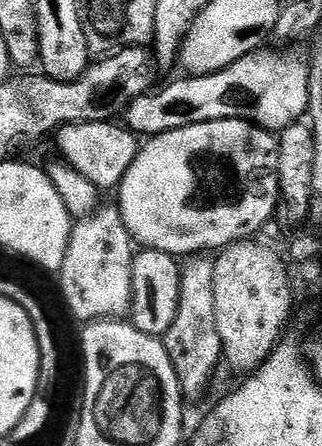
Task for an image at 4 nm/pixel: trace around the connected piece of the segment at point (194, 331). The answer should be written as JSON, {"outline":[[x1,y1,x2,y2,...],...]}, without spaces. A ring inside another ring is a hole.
{"outline":[[194,255,185,262,176,323,168,327,164,338,168,359,172,359,172,367,178,376,183,398,187,402,198,401,205,395,218,364,221,366,224,361,220,331,216,331,214,261,208,258,206,255]]}

